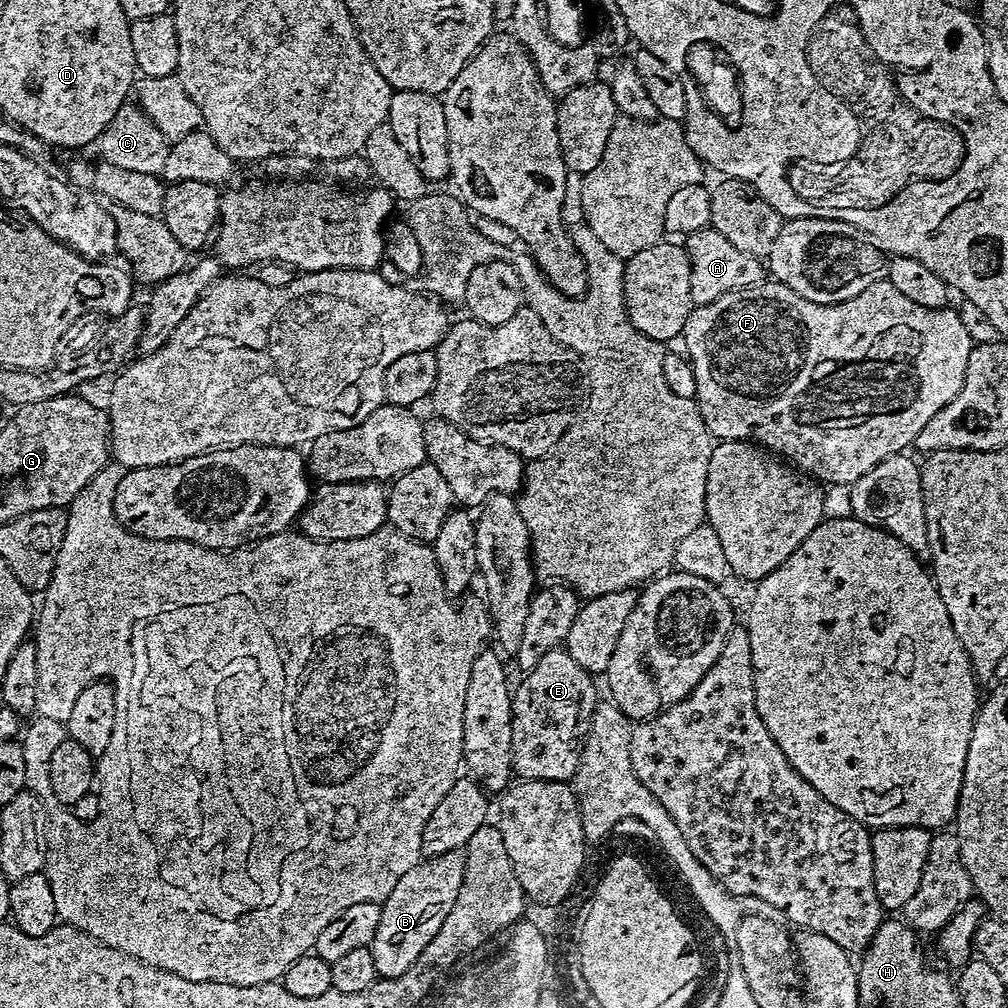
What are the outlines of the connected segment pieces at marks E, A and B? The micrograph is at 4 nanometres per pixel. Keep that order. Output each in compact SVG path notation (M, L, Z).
M567 647L547 651L538 666L530 670L520 685L515 685L512 694L512 770L519 779L542 782L568 782L580 768L580 754L584 740L592 725L592 715L598 703L593 677L574 658Z
M709 226L701 232L690 234L686 237L686 247L692 267L690 298L693 305L709 304L722 298L722 294L756 288L765 283L765 261L754 254L746 254L746 250L738 250L738 246L730 246L730 241L722 238L722 234L718 234L716 228Z
M459 848L450 850L450 854L421 859L398 878L398 886L394 886L380 904L382 922L378 922L378 934L374 934L371 947L377 977L394 978L414 966L418 954L422 954L434 934L438 934L438 926L446 922L446 914L450 914L462 886L462 870L466 870L466 854Z

